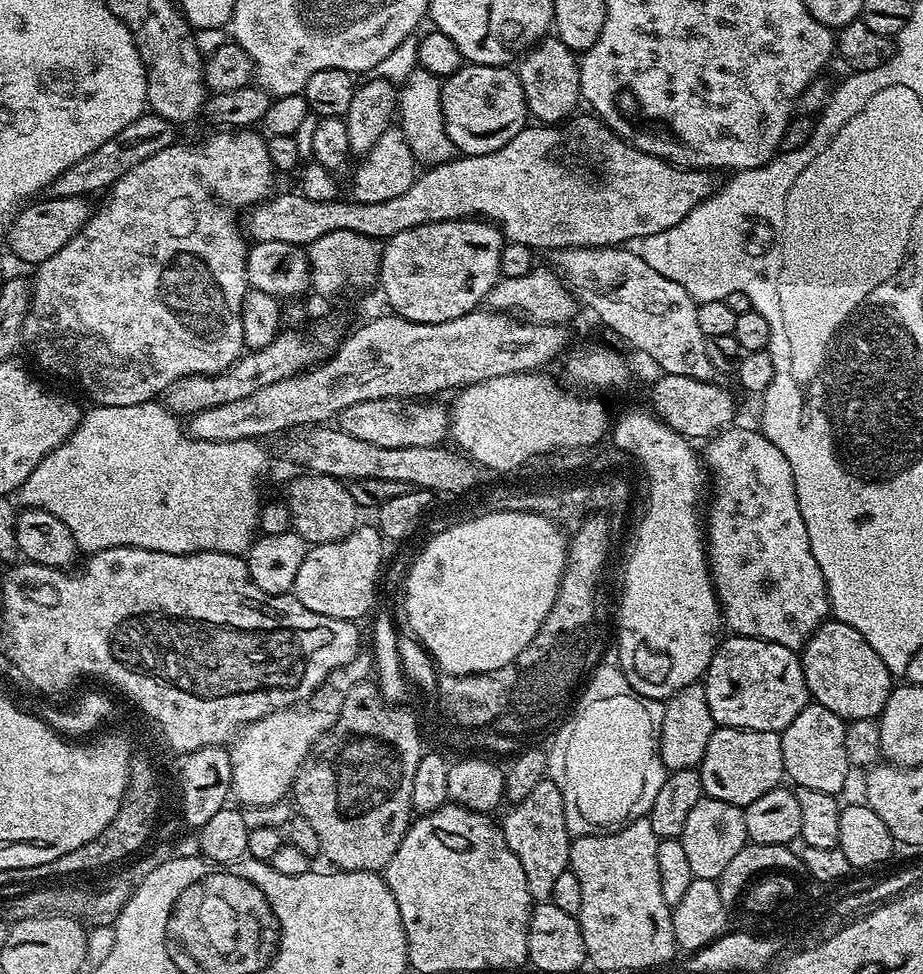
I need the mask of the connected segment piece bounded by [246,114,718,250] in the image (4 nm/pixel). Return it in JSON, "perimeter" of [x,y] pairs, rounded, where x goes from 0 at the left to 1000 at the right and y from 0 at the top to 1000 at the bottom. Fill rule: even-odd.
{"perimeter":[[[636,117],[637,119],[625,118],[623,122],[615,128],[615,132],[610,136],[610,130],[607,129],[569,129],[561,139],[553,142],[553,146],[548,146],[548,150],[544,150],[544,154],[535,154],[531,158],[518,158],[517,160],[504,160],[502,158],[495,159],[493,162],[483,165],[482,168],[473,168],[465,171],[463,175],[456,176],[452,180],[444,195],[437,196],[434,200],[428,200],[427,203],[421,203],[418,207],[397,207],[393,209],[382,203],[365,203],[358,207],[336,207],[336,203],[326,201],[324,196],[316,195],[316,197],[308,197],[304,201],[298,199],[291,200],[289,203],[282,206],[268,219],[269,230],[267,226],[267,238],[274,247],[282,248],[312,248],[324,253],[335,253],[342,245],[349,244],[351,240],[356,240],[362,236],[377,236],[386,237],[391,241],[400,244],[418,248],[427,240],[436,240],[436,236],[444,236],[449,232],[457,232],[458,230],[469,230],[470,228],[479,228],[480,226],[506,226],[508,224],[523,224],[537,231],[546,240],[547,247],[564,251],[577,257],[584,255],[594,255],[593,257],[601,257],[605,255],[666,255],[668,253],[679,252],[680,246],[692,248],[699,242],[704,240],[717,240],[717,236],[726,236],[726,232],[735,232],[735,228],[739,228],[739,224],[743,224],[743,220],[748,220],[748,216],[752,216],[752,211],[756,211],[765,203],[769,203],[771,198],[778,192],[778,185],[775,185],[772,178],[767,175],[751,175],[740,170],[733,170],[717,160],[707,160],[705,156],[699,156],[696,152],[690,152],[688,147],[681,146],[679,143],[670,141],[663,137],[664,132],[655,127],[653,123],[647,121],[645,118]],[[612,148],[618,155],[624,159],[626,167],[631,168],[611,168],[611,164],[607,161],[607,151]],[[633,168],[638,168],[639,171],[646,175],[646,181],[635,179],[637,172]]]}

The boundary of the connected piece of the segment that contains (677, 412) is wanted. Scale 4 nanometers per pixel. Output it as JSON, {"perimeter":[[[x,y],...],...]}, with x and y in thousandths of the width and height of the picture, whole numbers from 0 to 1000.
{"perimeter":[[[723,384],[712,387],[711,395],[706,398],[705,422],[735,446],[746,450],[770,450],[794,434],[793,426],[797,423],[797,415],[793,412],[792,405],[780,398],[779,393],[770,394],[752,388]]]}

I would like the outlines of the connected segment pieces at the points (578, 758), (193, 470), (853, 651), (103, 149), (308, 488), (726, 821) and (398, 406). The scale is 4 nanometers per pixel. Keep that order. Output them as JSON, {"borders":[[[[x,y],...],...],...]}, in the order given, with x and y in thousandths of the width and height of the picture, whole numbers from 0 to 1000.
{"borders":[[[[655,684],[647,685],[645,689],[640,691],[639,697],[632,703],[631,709],[623,720],[622,730],[606,744],[606,746],[603,746],[596,760],[598,768],[595,767],[593,769],[593,796],[605,807],[605,811],[609,811],[609,823],[611,824],[611,831],[613,832],[613,848],[621,859],[651,858],[658,854],[668,854],[670,852],[674,852],[678,847],[685,845],[686,842],[699,841],[702,833],[706,830],[709,819],[713,819],[713,811],[717,811],[717,807],[722,800],[722,790],[717,782],[717,778],[715,777],[715,755],[717,754],[719,723],[714,719],[705,719],[699,715],[692,715],[692,713],[680,703],[680,697],[676,695],[676,691],[672,689],[671,685],[654,685]]],[[[161,413],[159,415],[151,415],[150,417],[100,417],[96,418],[96,420],[96,423],[94,420],[94,422],[88,426],[86,437],[80,440],[79,444],[62,458],[62,460],[50,466],[50,468],[41,474],[41,478],[37,478],[33,491],[28,491],[26,498],[20,502],[20,510],[22,509],[24,515],[23,516],[21,513],[21,516],[25,518],[26,522],[44,522],[54,528],[59,528],[59,532],[63,532],[63,536],[67,536],[67,540],[72,540],[72,544],[76,544],[76,548],[80,548],[80,556],[82,557],[83,564],[91,569],[109,567],[116,563],[153,563],[154,565],[171,565],[172,567],[193,569],[194,571],[204,571],[208,567],[244,567],[250,571],[260,571],[261,569],[268,568],[269,562],[271,562],[274,554],[276,554],[280,549],[280,539],[282,537],[284,510],[282,511],[282,505],[277,500],[282,497],[282,488],[290,480],[290,464],[282,457],[285,455],[283,455],[281,451],[255,452],[254,454],[219,454],[218,452],[212,452],[209,448],[204,447],[200,436],[171,413]]],[[[905,634],[894,637],[888,646],[871,661],[867,683],[873,696],[876,716],[883,722],[895,725],[895,729],[908,733],[914,740],[947,739],[958,732],[958,726],[969,705],[967,692],[960,688],[960,680],[956,680],[956,676],[947,671],[943,659],[938,659],[938,655],[934,655],[934,651],[925,647],[925,643],[917,643],[917,639]]],[[[157,117],[150,120],[137,133],[128,133],[124,142],[111,146],[106,154],[98,154],[93,162],[85,162],[80,170],[76,170],[59,187],[53,189],[50,197],[53,202],[62,201],[63,203],[76,203],[77,201],[99,202],[99,197],[112,198],[121,192],[121,189],[137,179],[137,175],[145,175],[150,166],[158,166],[163,158],[171,158],[171,154],[182,152],[185,148],[192,147],[193,140],[192,128],[185,127],[184,124],[176,122],[168,117]]],[[[328,486],[312,499],[310,514],[315,530],[315,543],[336,561],[368,555],[377,551],[388,540],[390,521],[384,515],[380,502],[360,489]]],[[[763,817],[748,837],[743,839],[743,848],[739,848],[736,859],[739,873],[743,873],[743,882],[748,885],[751,900],[756,903],[779,905],[782,893],[795,882],[795,877],[811,866],[806,843],[806,831],[803,826],[775,821],[772,817]]],[[[405,410],[388,413],[368,423],[366,437],[373,445],[392,453],[405,454],[407,458],[431,461],[432,458],[477,458],[488,444],[486,422],[472,413],[451,413],[440,417],[434,410]]]]}

